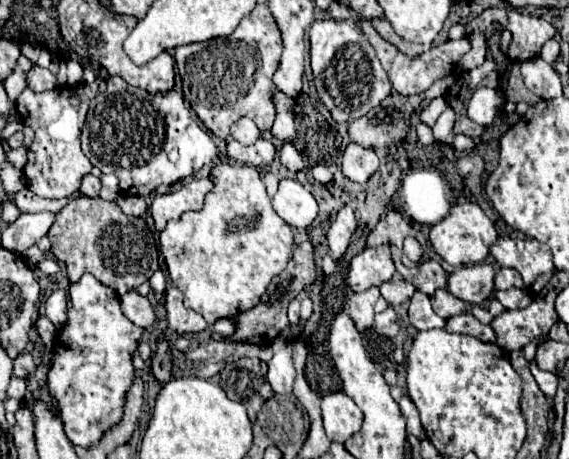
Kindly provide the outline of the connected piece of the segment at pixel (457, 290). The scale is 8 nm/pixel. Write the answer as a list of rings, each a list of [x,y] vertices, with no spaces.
[[[491,264],[463,266],[449,274],[447,290],[469,304],[483,304],[493,292],[495,268]]]

